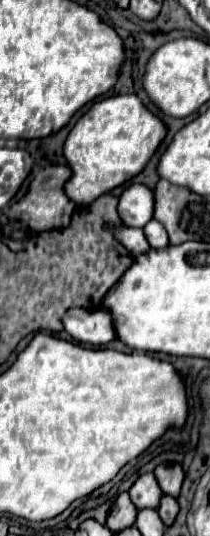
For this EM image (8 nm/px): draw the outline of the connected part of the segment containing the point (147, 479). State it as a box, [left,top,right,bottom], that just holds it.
[129,473,163,509]

